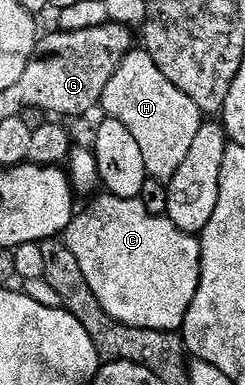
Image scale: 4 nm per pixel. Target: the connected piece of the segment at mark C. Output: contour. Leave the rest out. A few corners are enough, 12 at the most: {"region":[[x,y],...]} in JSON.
{"region":[[95,196],[64,240],[92,295],[181,330],[202,243],[140,199]]}

